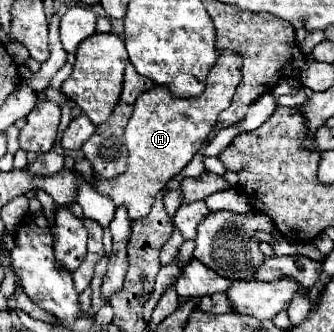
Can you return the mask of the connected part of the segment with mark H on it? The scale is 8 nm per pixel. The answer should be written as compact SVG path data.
M223 51L215 69L209 73L207 89L199 97L177 97L165 85L155 85L151 91L143 93L135 101L135 111L125 127L125 141L129 149L127 171L115 179L93 177L91 185L95 191L113 199L117 207L127 205L131 219L145 217L165 183L181 173L183 167L201 149L201 145L209 139L213 127L217 125L219 113L231 105L231 97L241 83L241 69L241 55Z

